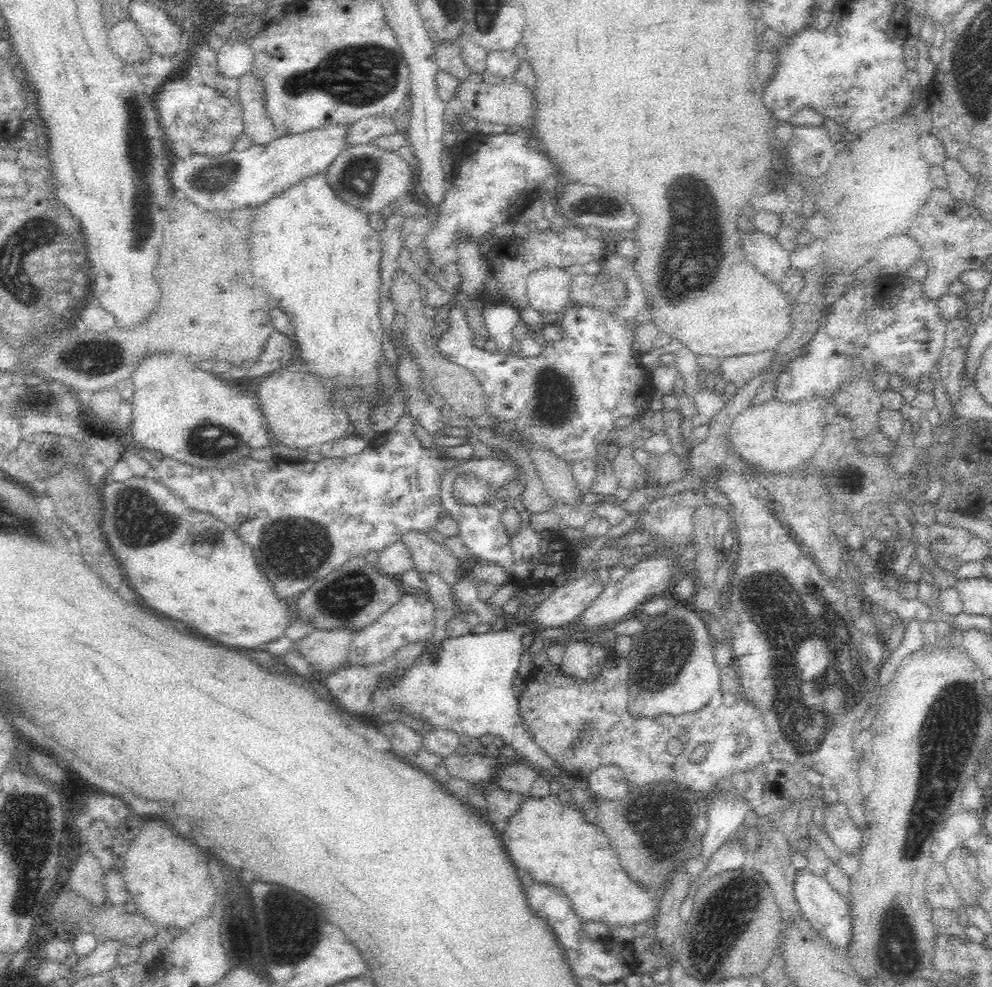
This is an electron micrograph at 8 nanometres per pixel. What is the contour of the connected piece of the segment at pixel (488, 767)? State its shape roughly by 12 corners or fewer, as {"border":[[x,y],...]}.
{"border":[[454,750],[444,757],[449,774],[491,784],[498,756]]}

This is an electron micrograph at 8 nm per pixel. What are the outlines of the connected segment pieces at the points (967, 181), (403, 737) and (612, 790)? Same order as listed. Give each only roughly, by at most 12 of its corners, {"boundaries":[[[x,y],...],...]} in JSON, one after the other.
{"boundaries":[[[946,157],[950,192],[974,203],[976,177],[961,157]],[[399,719],[378,728],[400,755],[418,751],[422,735]],[[616,765],[587,776],[596,796],[614,800],[628,792],[628,780]]]}

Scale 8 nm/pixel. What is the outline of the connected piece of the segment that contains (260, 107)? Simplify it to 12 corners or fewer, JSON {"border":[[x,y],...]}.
{"border":[[251,70],[237,78],[244,133],[253,143],[277,138],[266,83]]}

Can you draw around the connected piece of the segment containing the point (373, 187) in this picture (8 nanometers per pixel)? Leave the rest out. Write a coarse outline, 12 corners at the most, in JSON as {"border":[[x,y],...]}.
{"border":[[350,145],[327,168],[339,196],[368,213],[410,192],[396,151]]}

